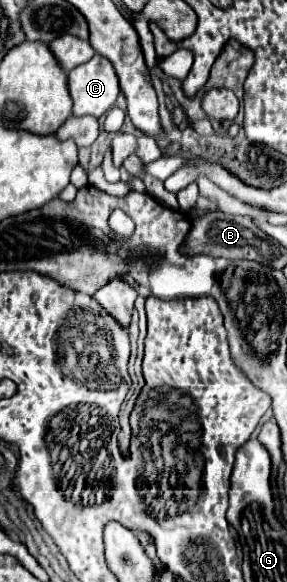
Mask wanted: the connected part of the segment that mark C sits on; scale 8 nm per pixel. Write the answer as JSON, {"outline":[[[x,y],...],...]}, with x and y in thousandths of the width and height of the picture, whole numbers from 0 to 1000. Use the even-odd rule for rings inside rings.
{"outline":[[[331,95],[240,125],[240,160],[261,198],[366,198],[415,163],[408,125],[380,101]]]}

